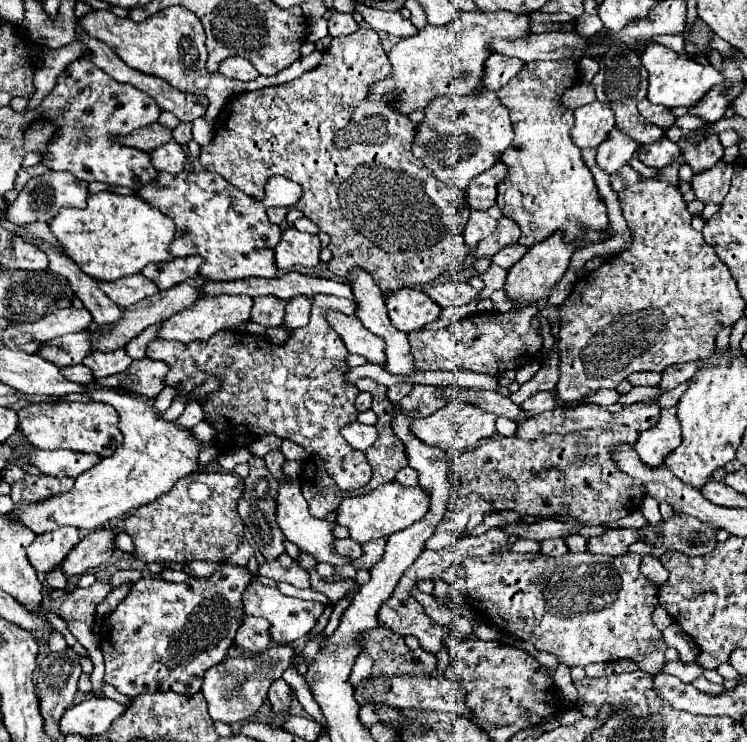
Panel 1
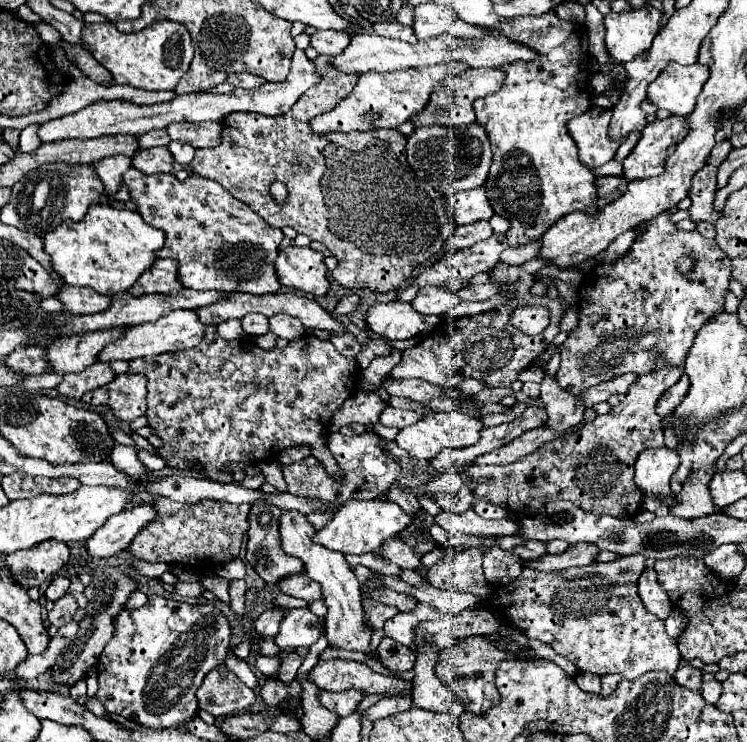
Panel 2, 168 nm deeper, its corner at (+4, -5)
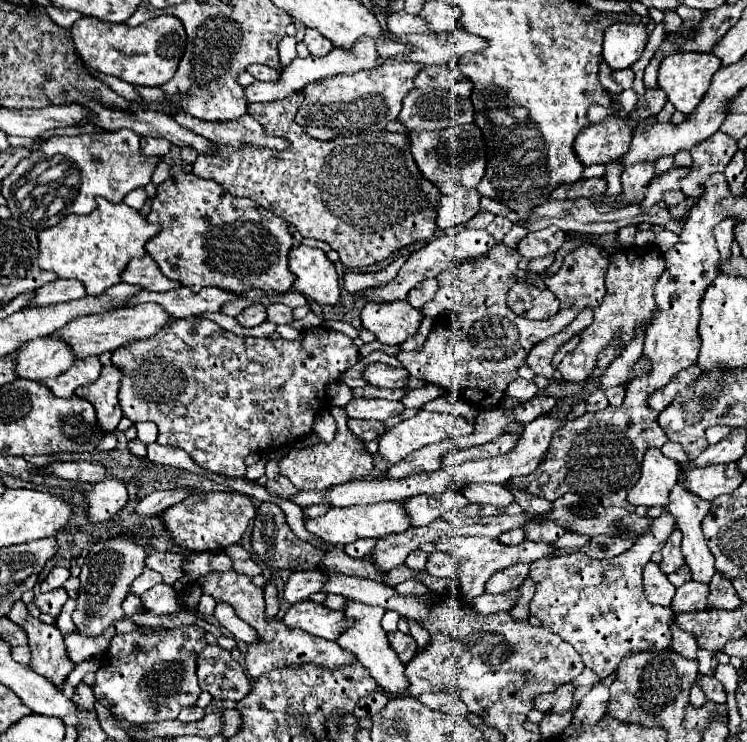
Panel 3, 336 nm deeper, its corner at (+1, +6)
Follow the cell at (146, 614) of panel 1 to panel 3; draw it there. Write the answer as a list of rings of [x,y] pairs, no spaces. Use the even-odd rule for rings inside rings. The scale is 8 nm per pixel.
[[[195,624],[179,626],[179,628],[135,626],[133,632],[115,634],[111,638],[107,652],[103,654],[101,668],[95,674],[97,680],[93,686],[93,694],[103,706],[109,708],[111,714],[123,716],[125,720],[135,720],[137,724],[175,720],[181,708],[195,706],[201,694],[201,688],[197,684],[197,656],[203,652],[205,646],[207,646],[205,630]]]

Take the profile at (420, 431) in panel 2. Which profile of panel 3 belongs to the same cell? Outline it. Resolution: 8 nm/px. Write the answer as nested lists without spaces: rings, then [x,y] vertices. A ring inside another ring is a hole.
[[[419,410],[413,418],[409,420],[401,420],[397,426],[393,426],[391,430],[385,432],[385,436],[381,438],[379,442],[379,452],[391,462],[391,464],[397,464],[401,460],[405,460],[411,452],[427,446],[427,444],[433,444],[433,442],[441,442],[441,440],[447,440],[447,438],[453,438],[453,436],[461,436],[461,434],[469,434],[473,432],[475,428],[475,422],[473,420],[467,420],[467,418],[455,418],[455,416],[449,416],[449,414],[437,414],[437,412],[427,412],[427,410]]]

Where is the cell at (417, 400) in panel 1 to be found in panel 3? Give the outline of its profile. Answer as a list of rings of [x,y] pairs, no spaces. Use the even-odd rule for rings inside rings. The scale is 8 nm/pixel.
[[[353,398],[347,406],[349,418],[373,418],[385,422],[391,416],[399,416],[405,406],[403,402],[389,402],[389,400],[367,400],[367,398]]]

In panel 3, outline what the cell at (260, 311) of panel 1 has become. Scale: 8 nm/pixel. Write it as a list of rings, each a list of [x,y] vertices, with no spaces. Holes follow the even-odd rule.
[[[255,302],[251,306],[247,306],[235,320],[241,324],[241,326],[257,326],[261,322],[265,322],[267,318],[267,312],[265,312],[265,306],[261,302]]]

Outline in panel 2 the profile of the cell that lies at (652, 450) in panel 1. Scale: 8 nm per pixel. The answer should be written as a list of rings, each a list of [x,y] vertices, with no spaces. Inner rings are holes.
[[[644,449],[636,459],[634,483],[646,497],[670,495],[670,477],[678,469],[680,457],[676,449]]]

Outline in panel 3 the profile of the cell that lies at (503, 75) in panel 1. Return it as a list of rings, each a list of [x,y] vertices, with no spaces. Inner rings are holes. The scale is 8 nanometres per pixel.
[[[449,64],[439,66],[425,66],[415,80],[413,92],[405,96],[403,110],[399,112],[399,120],[409,128],[415,130],[441,130],[453,124],[467,124],[473,122],[473,104],[471,104],[473,82],[467,76],[461,76],[457,70],[449,68]]]

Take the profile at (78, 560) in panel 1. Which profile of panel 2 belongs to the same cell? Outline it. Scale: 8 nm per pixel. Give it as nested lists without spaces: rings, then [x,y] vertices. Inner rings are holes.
[[[138,505],[126,509],[118,515],[112,515],[86,543],[88,553],[92,557],[110,557],[124,549],[138,535],[142,527],[146,527],[156,517],[154,505]]]

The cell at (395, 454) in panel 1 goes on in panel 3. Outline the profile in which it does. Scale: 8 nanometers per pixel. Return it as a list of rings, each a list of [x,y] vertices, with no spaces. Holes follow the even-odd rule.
[[[339,406],[331,408],[333,418],[337,418],[337,434],[329,444],[315,444],[311,448],[291,448],[289,454],[279,462],[281,474],[285,474],[295,488],[329,488],[335,484],[343,484],[347,480],[361,480],[373,472],[373,454],[367,452],[365,442],[357,438],[347,428],[345,410]]]

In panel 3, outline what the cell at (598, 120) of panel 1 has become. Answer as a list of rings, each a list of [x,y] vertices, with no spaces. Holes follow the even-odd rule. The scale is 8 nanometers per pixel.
[[[607,114],[605,120],[589,124],[581,130],[575,140],[577,158],[589,164],[607,164],[609,160],[621,158],[631,144],[633,128],[617,114]]]

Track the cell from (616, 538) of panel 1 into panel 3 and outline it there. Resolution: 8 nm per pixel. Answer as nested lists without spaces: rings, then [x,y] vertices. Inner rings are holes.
[[[443,536],[443,540],[437,540],[437,550],[455,556],[461,562],[459,582],[461,582],[461,594],[465,596],[465,602],[471,602],[475,596],[481,596],[487,578],[493,576],[495,572],[509,568],[513,564],[519,564],[519,562],[531,564],[539,558],[551,558],[557,552],[551,544],[539,544],[539,542],[525,540],[517,546],[507,546],[507,544],[501,544],[499,540],[491,540],[485,536],[475,536],[475,538],[473,536],[471,538],[463,538],[463,536],[449,536],[447,538],[447,536]]]

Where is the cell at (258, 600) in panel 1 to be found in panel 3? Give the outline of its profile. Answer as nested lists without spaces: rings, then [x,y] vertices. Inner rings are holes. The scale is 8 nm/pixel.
[[[311,600],[293,604],[283,616],[283,622],[287,628],[299,628],[325,640],[337,640],[339,632],[351,624],[351,620],[345,618],[341,610],[329,610],[323,604]]]

